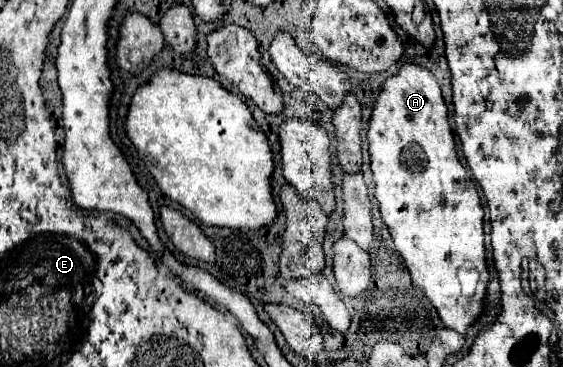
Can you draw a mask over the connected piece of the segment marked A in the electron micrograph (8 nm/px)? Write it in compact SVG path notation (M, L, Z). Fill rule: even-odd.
M402 63L398 67L398 71L394 75L390 75L384 83L382 83L382 89L378 93L378 99L374 101L374 107L372 107L372 115L370 115L370 123L368 123L368 151L370 151L370 169L372 169L372 175L374 175L374 185L376 185L376 199L378 199L378 205L380 205L380 213L382 213L382 219L394 239L394 245L398 249L398 253L402 255L404 259L404 265L408 267L410 271L410 277L412 281L424 289L426 297L430 299L430 303L436 307L442 323L448 327L448 329L454 329L458 333L466 333L466 329L474 323L474 319L482 313L482 297L486 293L486 283L488 283L488 269L486 269L486 249L484 249L484 231L482 231L482 219L484 219L484 211L480 207L480 197L478 197L478 191L474 187L474 183L470 183L470 179L466 177L466 171L464 167L460 165L458 161L458 153L454 149L454 137L452 137L452 131L450 131L450 125L448 125L448 109L444 105L444 99L442 99L442 93L440 93L440 87L436 81L436 77L433 73L430 73L426 67L418 65L418 63ZM482 277L482 295L480 295L480 301L474 299L477 282Z

